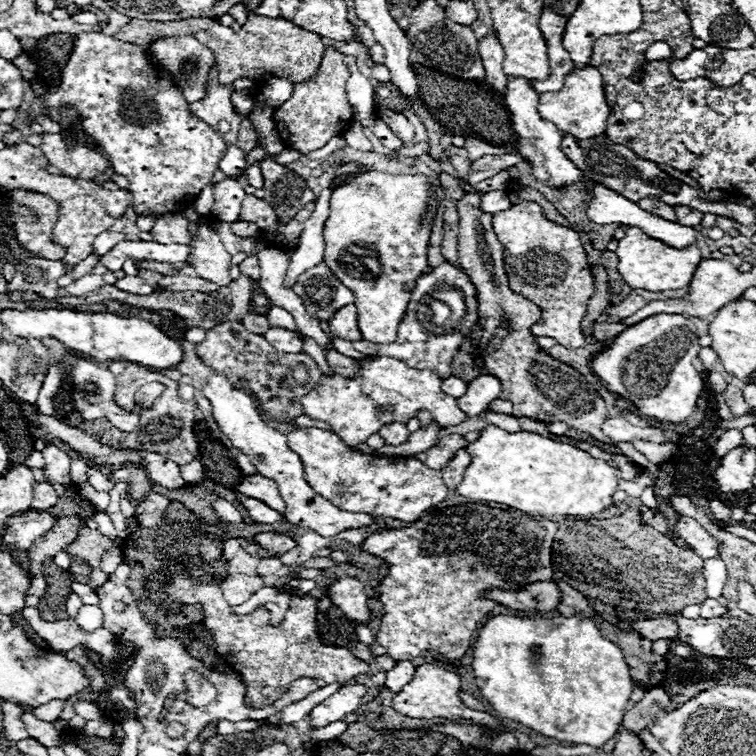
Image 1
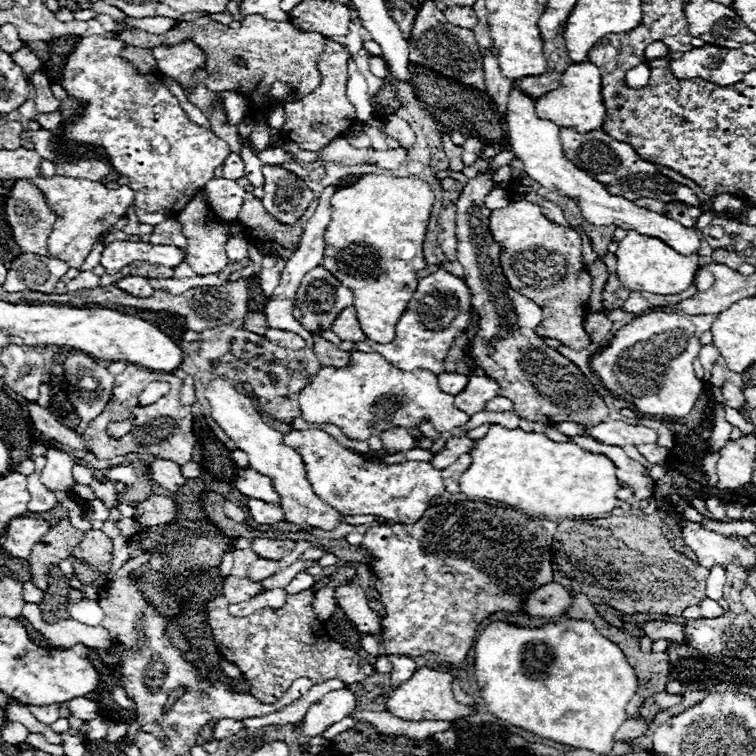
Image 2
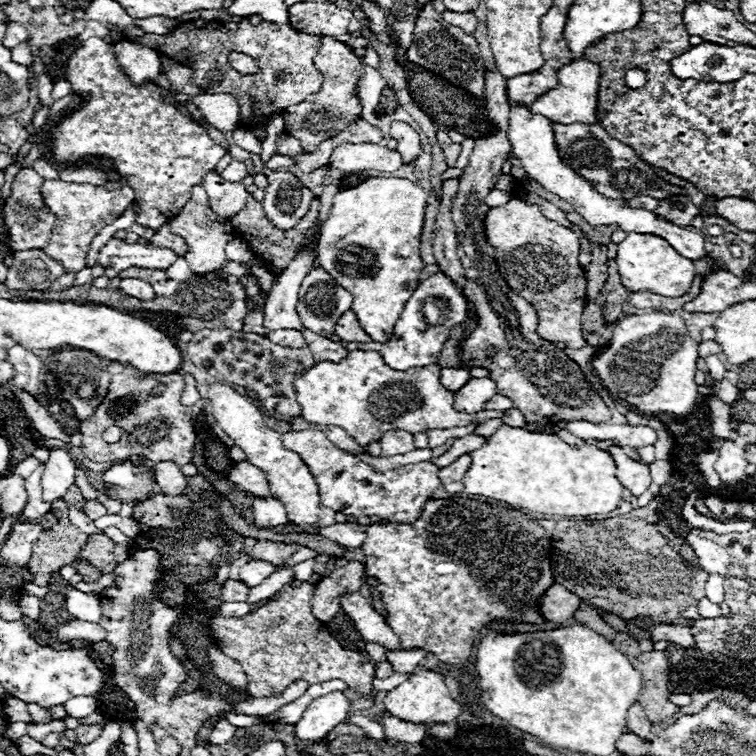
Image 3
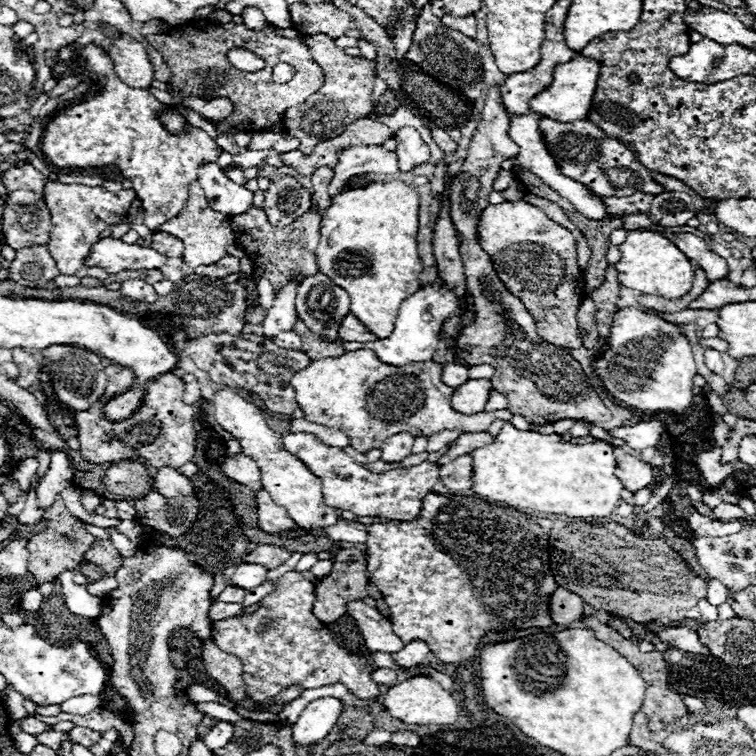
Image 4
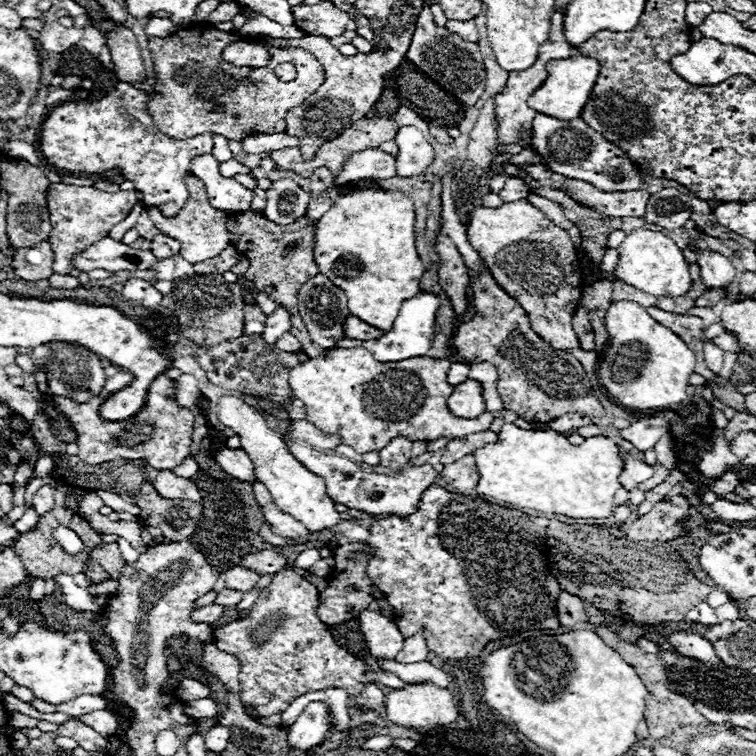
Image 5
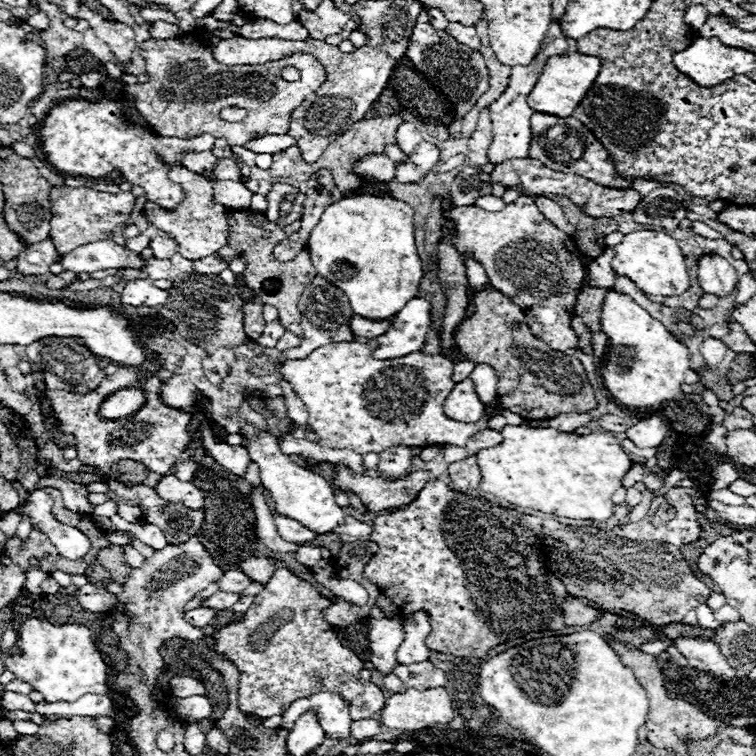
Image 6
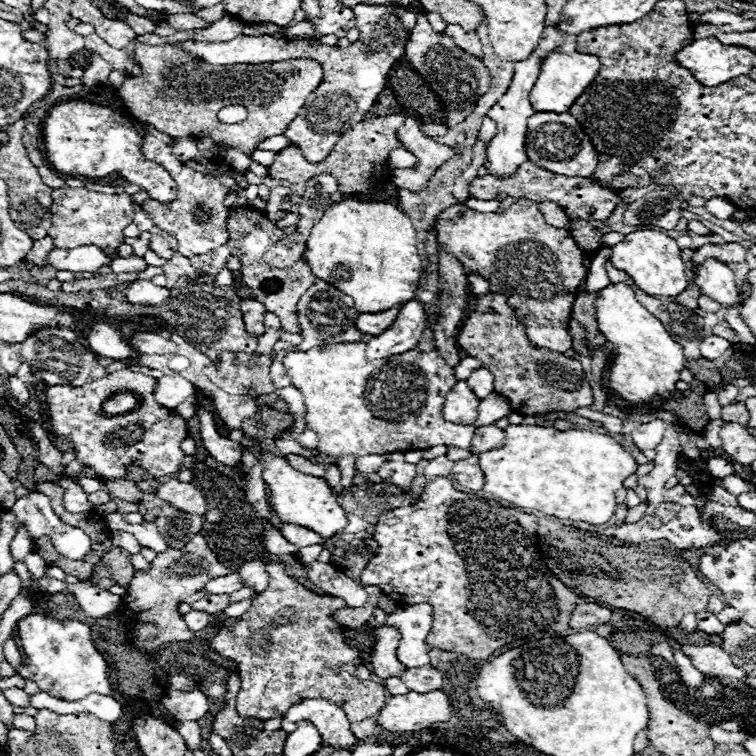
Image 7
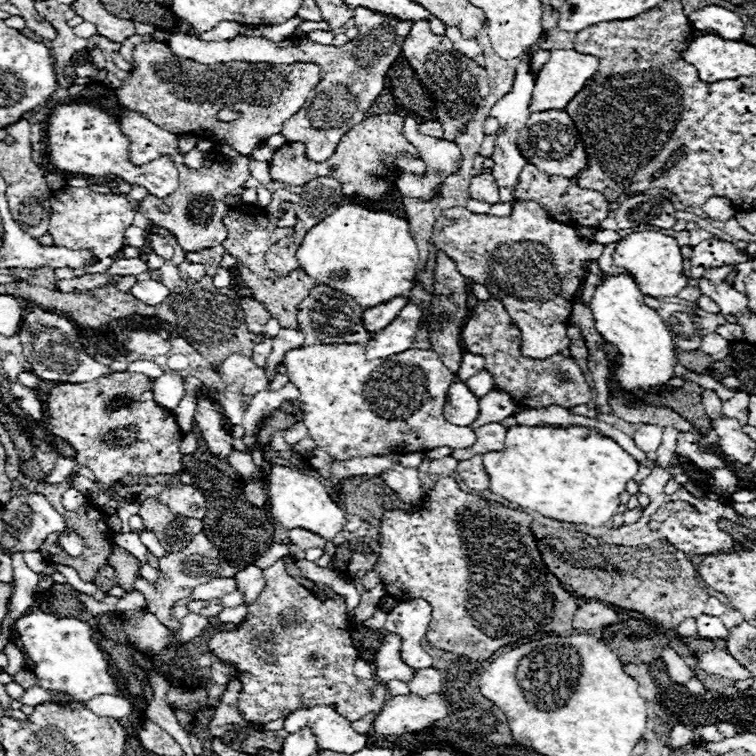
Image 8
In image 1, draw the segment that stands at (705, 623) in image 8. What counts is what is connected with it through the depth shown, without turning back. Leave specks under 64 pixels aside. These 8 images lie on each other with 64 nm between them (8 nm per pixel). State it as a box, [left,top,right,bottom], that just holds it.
[700,598,728,618]

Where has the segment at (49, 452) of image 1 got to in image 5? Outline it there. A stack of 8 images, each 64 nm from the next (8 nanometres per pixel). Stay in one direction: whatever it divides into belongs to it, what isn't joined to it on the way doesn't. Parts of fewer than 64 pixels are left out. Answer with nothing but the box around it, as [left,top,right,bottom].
[32,486,54,516]

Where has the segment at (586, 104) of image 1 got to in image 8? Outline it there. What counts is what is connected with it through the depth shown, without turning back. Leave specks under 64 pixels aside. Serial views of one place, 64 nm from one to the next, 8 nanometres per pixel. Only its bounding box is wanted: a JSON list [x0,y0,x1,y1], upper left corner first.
[528,50,598,112]

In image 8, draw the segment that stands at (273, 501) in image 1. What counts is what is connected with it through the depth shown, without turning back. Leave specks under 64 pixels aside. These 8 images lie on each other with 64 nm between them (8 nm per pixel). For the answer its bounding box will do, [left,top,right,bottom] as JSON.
[194,398,232,458]

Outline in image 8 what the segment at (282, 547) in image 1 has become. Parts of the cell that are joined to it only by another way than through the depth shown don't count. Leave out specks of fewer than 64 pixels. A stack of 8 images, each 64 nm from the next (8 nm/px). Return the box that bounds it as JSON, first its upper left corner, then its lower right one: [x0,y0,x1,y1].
[236,564,266,604]

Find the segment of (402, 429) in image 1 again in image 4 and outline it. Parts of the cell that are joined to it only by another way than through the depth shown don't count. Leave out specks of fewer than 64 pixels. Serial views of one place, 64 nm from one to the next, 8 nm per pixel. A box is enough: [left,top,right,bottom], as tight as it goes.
[382,432,414,462]

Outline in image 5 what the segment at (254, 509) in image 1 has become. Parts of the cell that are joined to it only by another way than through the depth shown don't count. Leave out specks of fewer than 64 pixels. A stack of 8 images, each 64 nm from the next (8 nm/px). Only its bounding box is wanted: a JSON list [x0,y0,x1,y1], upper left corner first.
[252,480,310,540]

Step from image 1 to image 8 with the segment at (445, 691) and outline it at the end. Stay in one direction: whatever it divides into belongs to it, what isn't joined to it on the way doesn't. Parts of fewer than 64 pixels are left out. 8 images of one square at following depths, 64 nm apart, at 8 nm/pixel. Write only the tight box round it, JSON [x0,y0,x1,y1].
[372,694,448,736]

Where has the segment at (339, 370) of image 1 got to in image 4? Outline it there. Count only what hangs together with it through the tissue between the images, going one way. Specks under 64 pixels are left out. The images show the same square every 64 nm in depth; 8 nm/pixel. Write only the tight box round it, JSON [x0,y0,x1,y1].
[294,320,344,360]

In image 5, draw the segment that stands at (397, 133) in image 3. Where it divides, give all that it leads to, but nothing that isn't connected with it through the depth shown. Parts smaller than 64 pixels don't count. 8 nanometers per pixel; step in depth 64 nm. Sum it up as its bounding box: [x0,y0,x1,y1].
[394,126,434,178]

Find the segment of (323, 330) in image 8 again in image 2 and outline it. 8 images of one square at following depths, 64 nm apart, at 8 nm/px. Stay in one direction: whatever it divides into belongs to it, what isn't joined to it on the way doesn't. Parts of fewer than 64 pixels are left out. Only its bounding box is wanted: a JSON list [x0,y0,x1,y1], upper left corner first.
[296,266,352,332]

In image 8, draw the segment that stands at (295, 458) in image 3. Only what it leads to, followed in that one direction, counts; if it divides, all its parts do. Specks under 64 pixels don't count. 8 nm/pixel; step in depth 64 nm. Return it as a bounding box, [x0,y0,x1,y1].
[268,466,346,540]

